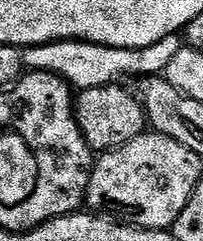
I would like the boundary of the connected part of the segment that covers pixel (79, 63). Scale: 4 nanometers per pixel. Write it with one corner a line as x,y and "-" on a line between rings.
178,34
165,36
159,43
145,48
113,48
90,41
63,40
51,44
26,46
21,52
22,66
32,72
53,73
68,81
76,90
94,89
120,82
121,77
152,77
164,74
175,55
183,48

